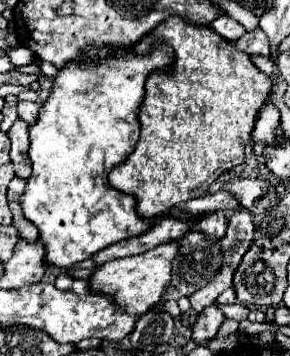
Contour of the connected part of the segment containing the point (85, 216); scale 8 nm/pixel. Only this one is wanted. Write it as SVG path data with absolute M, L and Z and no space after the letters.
M158 44L146 56L136 56L126 50L110 54L106 48L90 48L88 54L102 54L102 60L90 60L84 64L68 64L54 78L50 98L40 108L38 122L30 128L30 150L32 176L28 178L26 190L20 196L20 206L24 216L34 222L40 230L40 240L46 246L46 260L58 268L70 268L96 254L98 250L122 242L132 236L144 234L154 226L154 218L142 218L136 214L136 198L132 194L120 192L110 186L108 172L124 162L124 158L134 150L140 136L138 110L144 100L144 82L150 72L168 68L174 54L168 46Z

